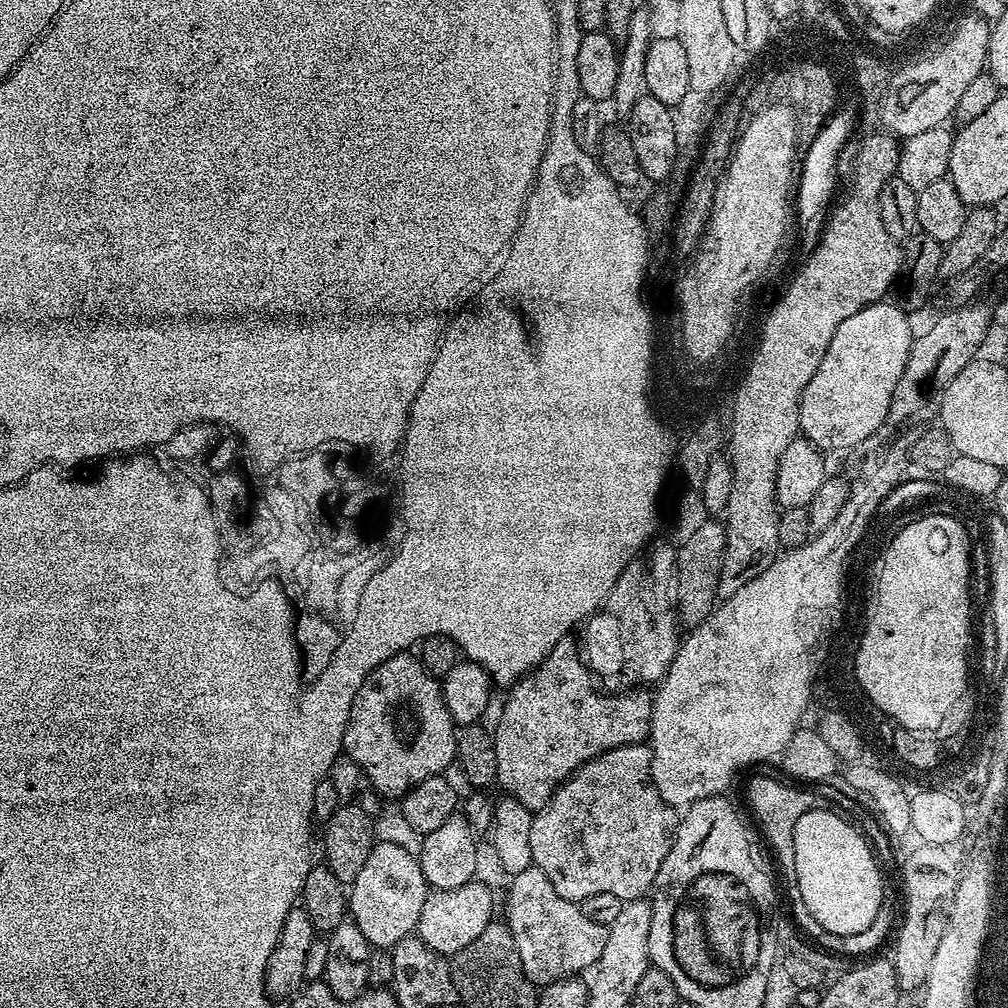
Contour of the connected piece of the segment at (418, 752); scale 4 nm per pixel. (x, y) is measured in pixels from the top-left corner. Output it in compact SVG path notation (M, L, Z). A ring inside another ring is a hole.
M412 654L391 656L368 675L358 686L350 706L350 718L344 735L343 751L363 772L363 779L372 783L384 796L403 797L413 787L432 776L447 773L456 760L458 725L444 701L441 681L431 676Z

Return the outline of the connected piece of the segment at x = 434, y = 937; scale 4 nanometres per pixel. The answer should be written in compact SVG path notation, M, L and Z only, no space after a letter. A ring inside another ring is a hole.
M474 878L454 890L436 890L429 894L422 906L416 932L432 950L445 958L452 958L466 950L466 946L470 946L470 942L474 942L493 919L492 892L480 878Z

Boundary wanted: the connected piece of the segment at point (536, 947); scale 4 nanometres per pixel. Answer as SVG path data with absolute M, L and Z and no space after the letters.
M535 866L515 873L511 880L503 915L510 934L514 934L514 946L518 946L518 958L522 958L526 978L530 978L532 984L553 984L566 976L584 974L588 967L598 964L606 947L608 928L590 922L590 918L582 914L579 903L562 898L550 878Z

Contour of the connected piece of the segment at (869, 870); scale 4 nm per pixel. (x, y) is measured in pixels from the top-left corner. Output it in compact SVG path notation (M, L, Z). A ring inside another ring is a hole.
M821 806L802 814L794 826L794 850L790 857L792 868L796 871L796 888L800 891L799 903L822 926L822 930L830 930L830 934L853 936L862 934L874 918L878 918L878 910L882 906L883 892L886 881L880 877L881 865L877 863L876 853L865 839L861 829L855 823L843 820L836 812L827 812Z

